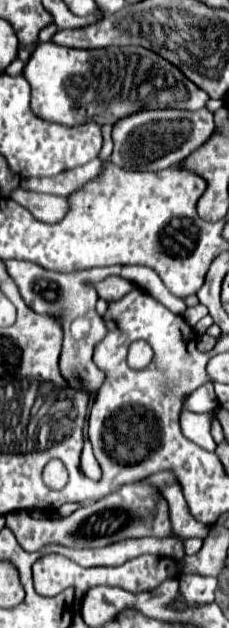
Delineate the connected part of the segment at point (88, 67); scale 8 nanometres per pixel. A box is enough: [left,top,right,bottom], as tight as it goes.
[23,41,207,125]

